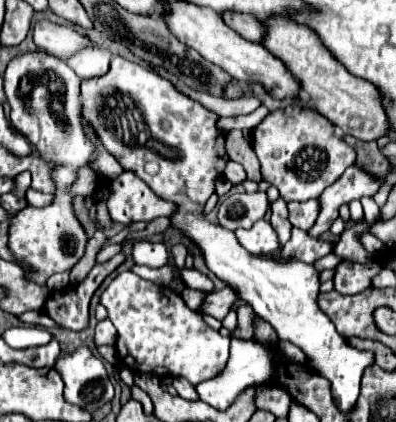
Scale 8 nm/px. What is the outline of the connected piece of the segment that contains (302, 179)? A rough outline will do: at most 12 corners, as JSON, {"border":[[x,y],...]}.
{"border":[[289,104],[251,130],[263,180],[285,202],[319,198],[351,148]]}

